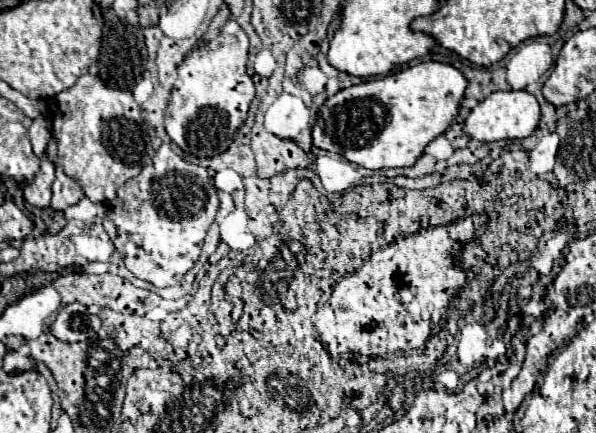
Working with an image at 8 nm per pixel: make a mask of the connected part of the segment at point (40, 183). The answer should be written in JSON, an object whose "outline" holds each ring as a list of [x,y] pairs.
{"outline":[[[47,152],[41,156],[41,170],[33,178],[33,182],[27,182],[23,186],[23,196],[29,204],[37,208],[45,208],[51,202],[51,184],[55,180],[55,164],[49,160]]]}

